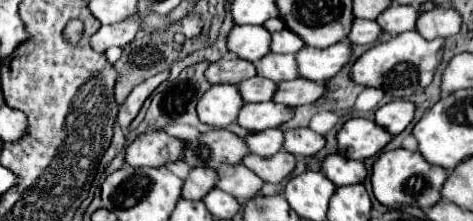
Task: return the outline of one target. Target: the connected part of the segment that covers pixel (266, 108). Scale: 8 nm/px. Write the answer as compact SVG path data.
M244 103L238 113L238 125L248 131L264 131L278 127L292 117L292 109L278 103Z

